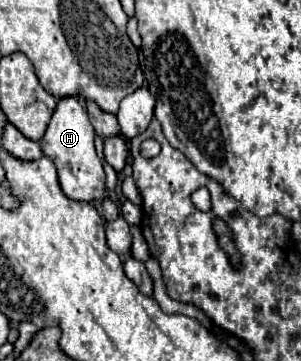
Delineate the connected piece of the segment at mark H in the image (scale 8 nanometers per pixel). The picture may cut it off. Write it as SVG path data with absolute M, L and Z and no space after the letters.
M62 97L56 105L56 111L48 123L48 129L40 141L42 153L54 161L58 169L60 187L66 197L74 201L100 201L106 193L106 173L102 159L94 149L94 127L88 119L86 109L76 97Z

